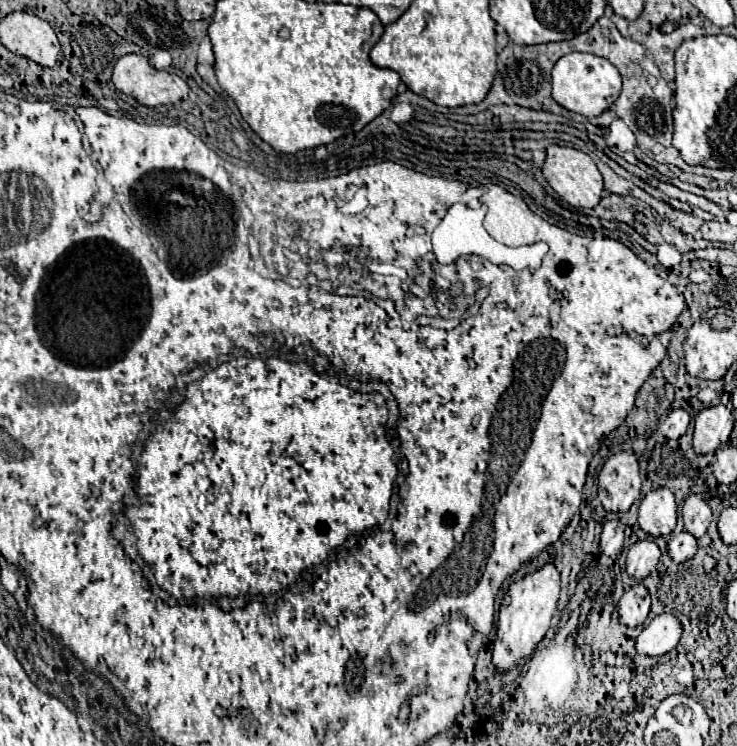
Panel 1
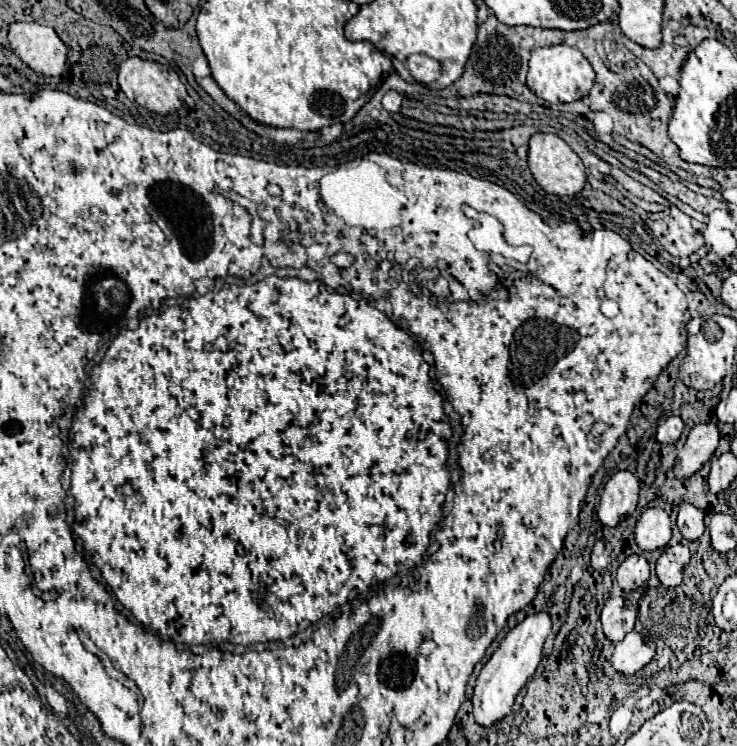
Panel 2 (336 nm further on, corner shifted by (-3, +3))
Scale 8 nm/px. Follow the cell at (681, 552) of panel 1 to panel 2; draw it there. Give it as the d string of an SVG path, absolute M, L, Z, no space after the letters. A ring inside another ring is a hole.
M684 544L668 546L656 562L656 576L662 586L680 586L684 566L690 562L690 550Z

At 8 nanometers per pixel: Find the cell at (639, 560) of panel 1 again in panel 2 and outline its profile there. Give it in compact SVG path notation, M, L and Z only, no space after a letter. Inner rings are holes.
M638 554L628 556L616 570L616 582L620 584L620 588L624 592L632 592L632 590L644 586L648 576L650 576L648 560Z

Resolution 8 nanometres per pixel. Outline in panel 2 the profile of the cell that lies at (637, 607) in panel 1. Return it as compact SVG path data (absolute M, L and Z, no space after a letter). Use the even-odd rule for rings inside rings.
M608 598L604 608L602 608L602 614L600 614L600 620L602 620L602 630L604 630L604 636L610 640L610 642L620 642L628 632L634 630L634 622L636 622L636 610L634 606L624 598Z

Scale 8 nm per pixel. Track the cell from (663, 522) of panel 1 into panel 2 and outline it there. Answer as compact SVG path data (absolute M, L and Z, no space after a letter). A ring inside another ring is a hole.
M648 508L634 528L636 544L646 552L664 548L670 542L670 534L672 524L662 508Z

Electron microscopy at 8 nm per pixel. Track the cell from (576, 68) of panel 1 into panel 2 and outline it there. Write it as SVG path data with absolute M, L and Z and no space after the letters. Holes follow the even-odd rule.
M558 44L558 46L542 46L534 48L532 56L528 60L528 74L526 74L526 86L542 100L546 102L574 102L588 94L588 90L594 84L594 70L590 68L590 62L572 46Z

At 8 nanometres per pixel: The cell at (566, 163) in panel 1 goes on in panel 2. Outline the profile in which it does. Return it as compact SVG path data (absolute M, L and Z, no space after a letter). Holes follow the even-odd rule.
M532 134L528 146L528 168L534 180L548 192L556 196L574 196L586 184L586 168L578 154L556 134Z

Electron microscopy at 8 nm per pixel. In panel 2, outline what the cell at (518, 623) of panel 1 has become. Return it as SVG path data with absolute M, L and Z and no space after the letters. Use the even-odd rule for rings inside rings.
M538 612L534 616L526 616L516 628L512 628L506 634L500 648L482 666L482 672L476 678L476 686L474 686L474 694L472 694L476 724L488 728L512 712L518 692L524 688L528 678L536 672L538 662L542 660L542 644L546 640L550 628L552 628L550 616L546 612Z

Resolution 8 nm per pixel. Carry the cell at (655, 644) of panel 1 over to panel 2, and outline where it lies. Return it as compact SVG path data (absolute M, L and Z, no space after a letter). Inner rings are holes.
M630 632L624 636L622 642L616 644L610 664L616 672L630 676L640 668L644 668L652 660L652 656L654 656L654 644L644 640L642 634Z

